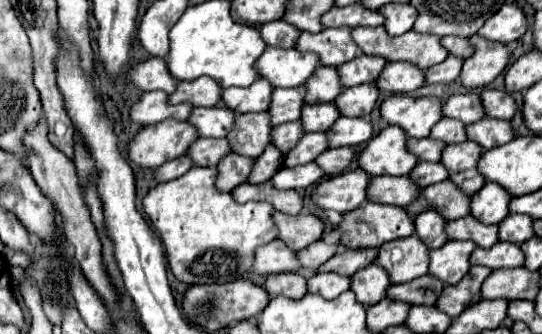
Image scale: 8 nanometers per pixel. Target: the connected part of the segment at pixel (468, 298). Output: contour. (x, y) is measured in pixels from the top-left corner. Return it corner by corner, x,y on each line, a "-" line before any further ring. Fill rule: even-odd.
474,265
460,283
444,287
436,307
440,311
448,313
450,317
458,317
468,305
474,305
476,301
482,299
480,287
490,273
492,273
492,269
484,269
482,265

